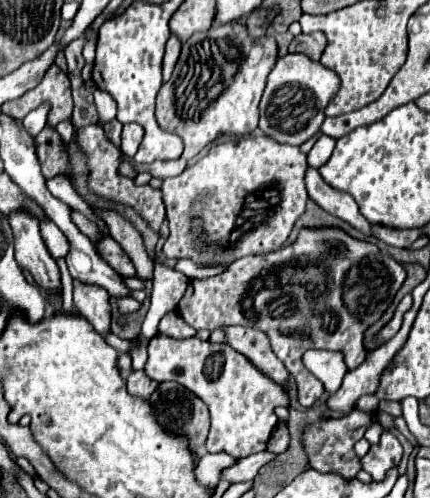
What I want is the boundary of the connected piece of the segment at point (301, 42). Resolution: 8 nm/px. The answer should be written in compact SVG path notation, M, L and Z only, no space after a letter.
M316 32L316 34L300 34L300 36L296 36L296 38L290 42L288 52L302 52L302 54L306 54L310 60L320 60L324 48L326 48L326 44L324 44L324 34Z

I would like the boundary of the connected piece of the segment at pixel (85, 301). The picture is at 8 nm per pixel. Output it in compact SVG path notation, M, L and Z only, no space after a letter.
M74 280L74 306L102 336L110 330L110 302L108 300L110 296L100 286Z

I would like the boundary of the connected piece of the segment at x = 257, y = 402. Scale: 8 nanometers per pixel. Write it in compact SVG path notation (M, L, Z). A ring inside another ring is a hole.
M156 334L148 346L148 362L144 366L144 372L156 382L174 380L184 388L188 388L190 392L194 392L198 398L202 398L208 404L212 418L212 428L206 440L208 452L226 452L236 460L266 450L270 432L278 422L274 408L286 406L288 402L288 394L282 394L282 390L278 390L274 382L266 382L266 378L262 378L262 374L258 374L258 370L254 370L254 366L250 366L250 362L246 362L246 358L242 358L242 354L238 354L232 346L202 342L196 336L186 340L176 340L166 334Z

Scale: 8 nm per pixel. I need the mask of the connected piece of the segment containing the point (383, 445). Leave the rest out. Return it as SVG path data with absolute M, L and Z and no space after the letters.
M382 432L380 442L376 446L370 446L368 454L362 458L362 466L372 476L374 482L382 482L386 478L386 472L398 466L400 460L402 444L392 432Z

